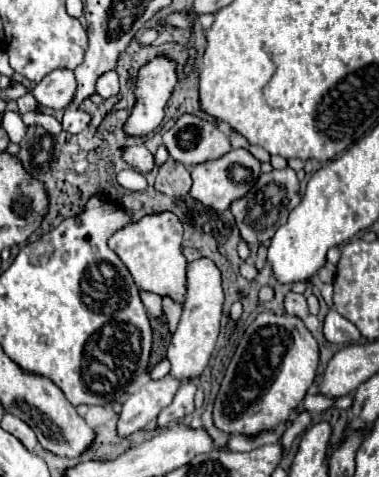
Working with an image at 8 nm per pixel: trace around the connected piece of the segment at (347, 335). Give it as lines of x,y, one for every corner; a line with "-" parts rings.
329,310
329,314
325,316
325,324
323,324
323,334
331,344
353,344
361,340
359,330
355,328
355,324
351,324
347,318
343,318
339,312

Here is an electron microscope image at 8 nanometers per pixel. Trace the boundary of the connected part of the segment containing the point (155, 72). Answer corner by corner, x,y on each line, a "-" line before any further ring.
167,54
153,56
153,60
141,66
135,76
135,104
123,124
123,132
127,136
145,136
157,130
161,120
165,118
165,104
169,102
175,86
177,86
177,64

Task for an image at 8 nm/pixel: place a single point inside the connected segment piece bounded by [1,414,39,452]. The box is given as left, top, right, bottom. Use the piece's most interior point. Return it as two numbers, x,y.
16,426

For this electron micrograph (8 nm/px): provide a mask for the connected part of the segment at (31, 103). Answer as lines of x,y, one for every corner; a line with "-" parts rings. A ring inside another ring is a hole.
27,92
25,96
21,96
21,98
17,100
17,104
19,104
19,112
21,112
21,114
31,112
31,110
37,108
37,100
35,100
35,96
33,96
31,92

